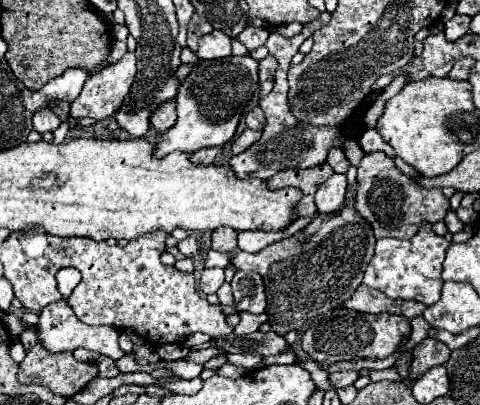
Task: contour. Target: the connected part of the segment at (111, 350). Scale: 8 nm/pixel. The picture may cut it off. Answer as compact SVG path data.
M66 300L54 302L54 304L40 310L36 332L38 332L38 342L52 354L72 352L76 348L86 348L86 350L96 350L104 356L110 356L112 360L120 360L122 356L126 356L126 352L118 346L118 334L120 332L114 326L88 326L88 324L80 322L76 318L76 314L72 314L72 308L68 306Z

